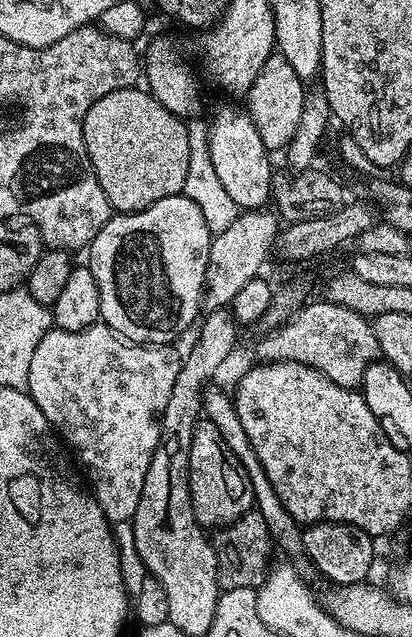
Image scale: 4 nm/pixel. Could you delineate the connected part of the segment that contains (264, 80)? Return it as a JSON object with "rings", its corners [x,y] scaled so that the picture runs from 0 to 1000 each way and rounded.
{"rings":[[[660,83],[631,105],[609,137],[595,146],[600,168],[595,177],[614,190],[633,221],[648,229],[650,239],[684,239],[721,204],[731,187],[731,174],[740,151],[740,130],[711,115],[711,102],[692,96],[692,89]]]}

